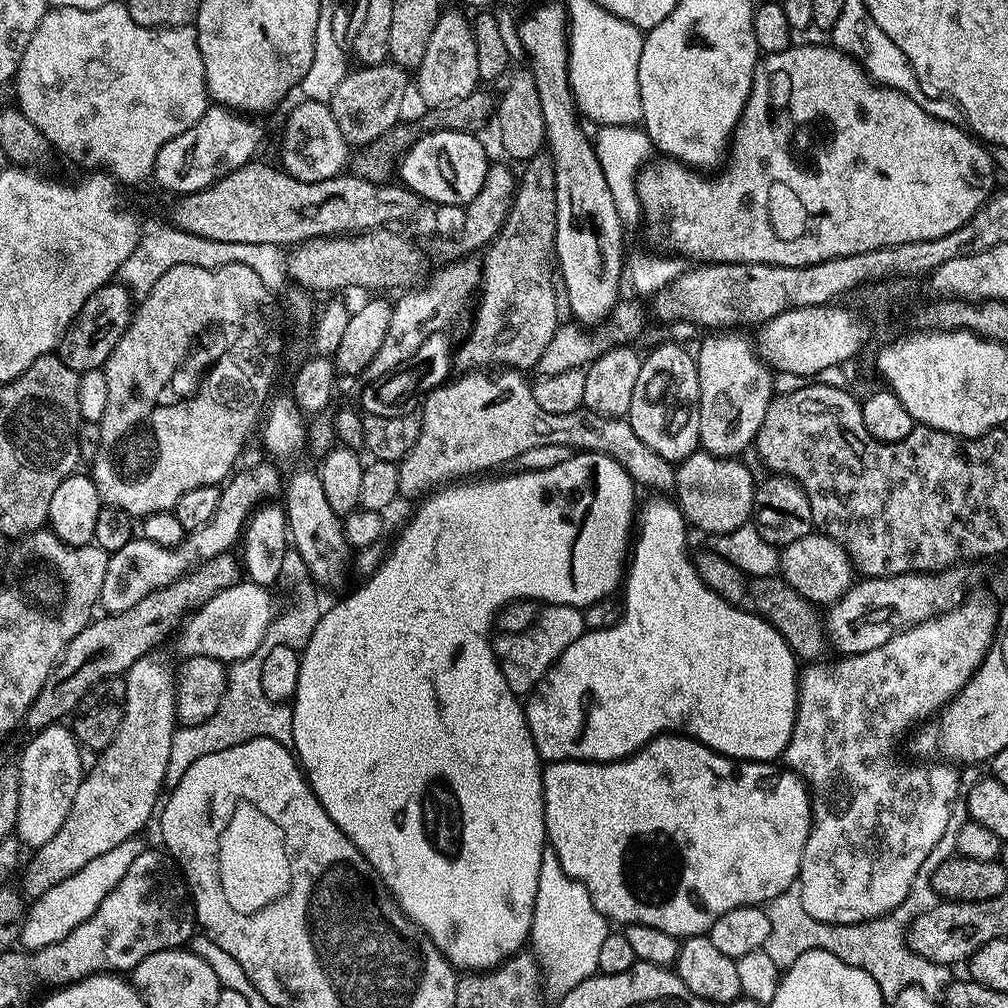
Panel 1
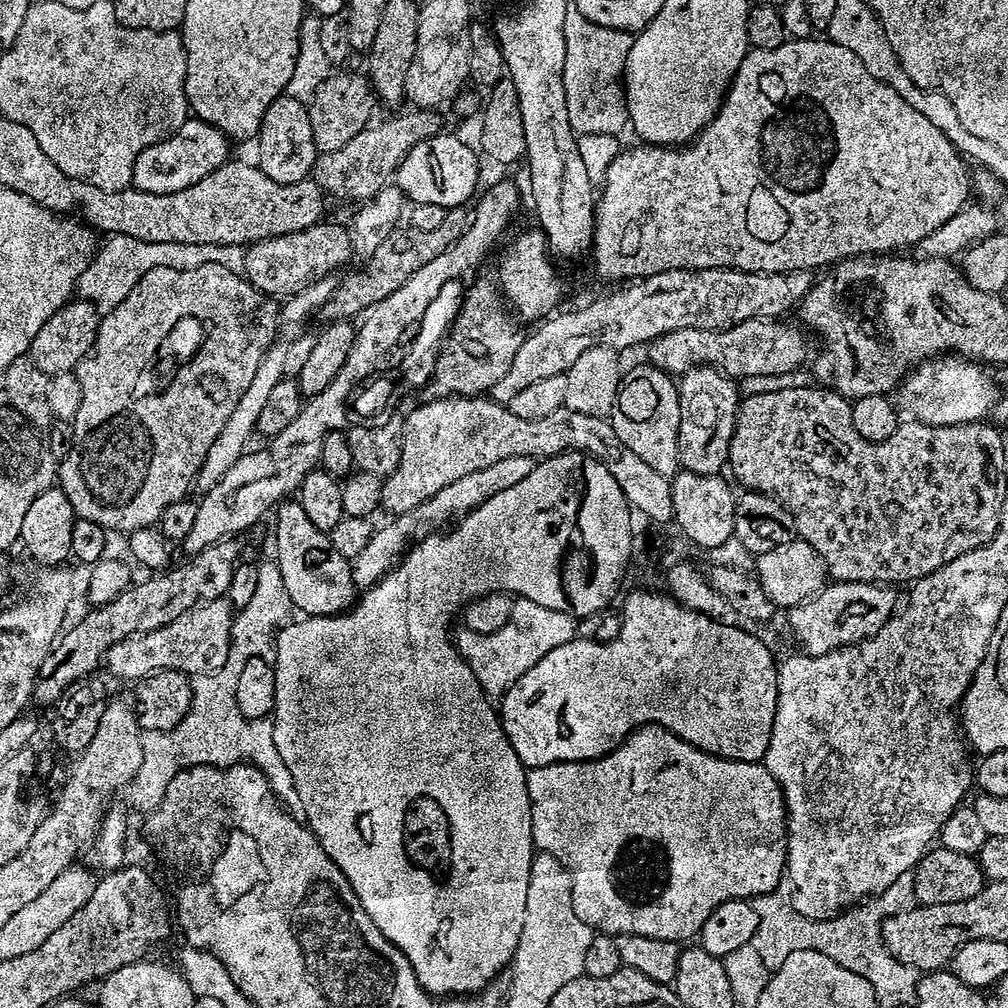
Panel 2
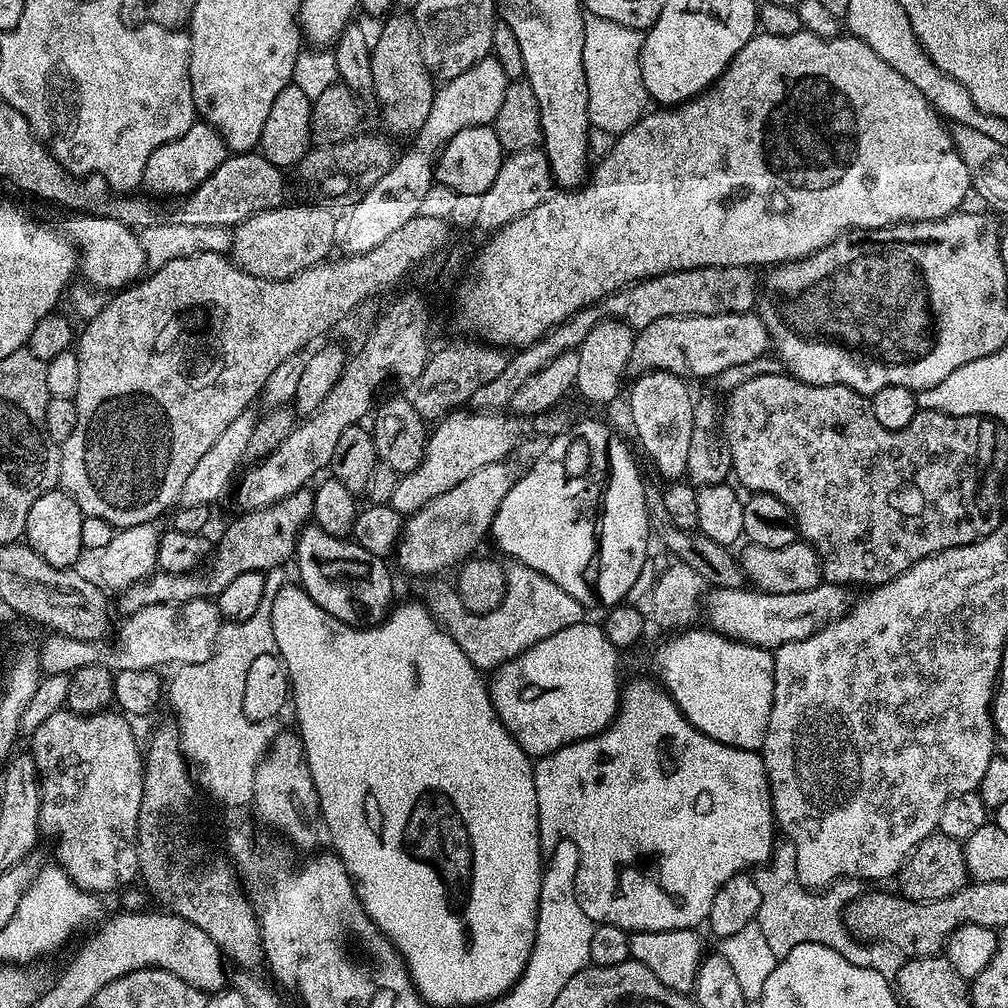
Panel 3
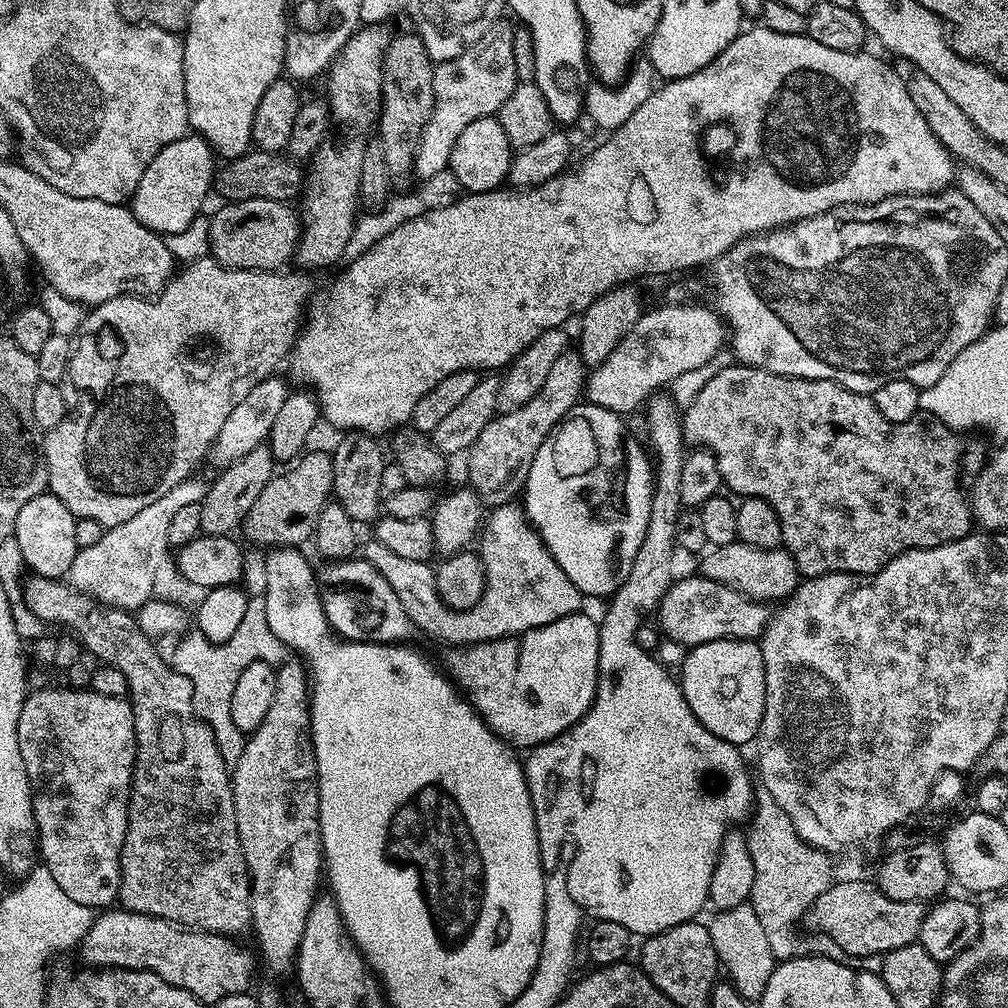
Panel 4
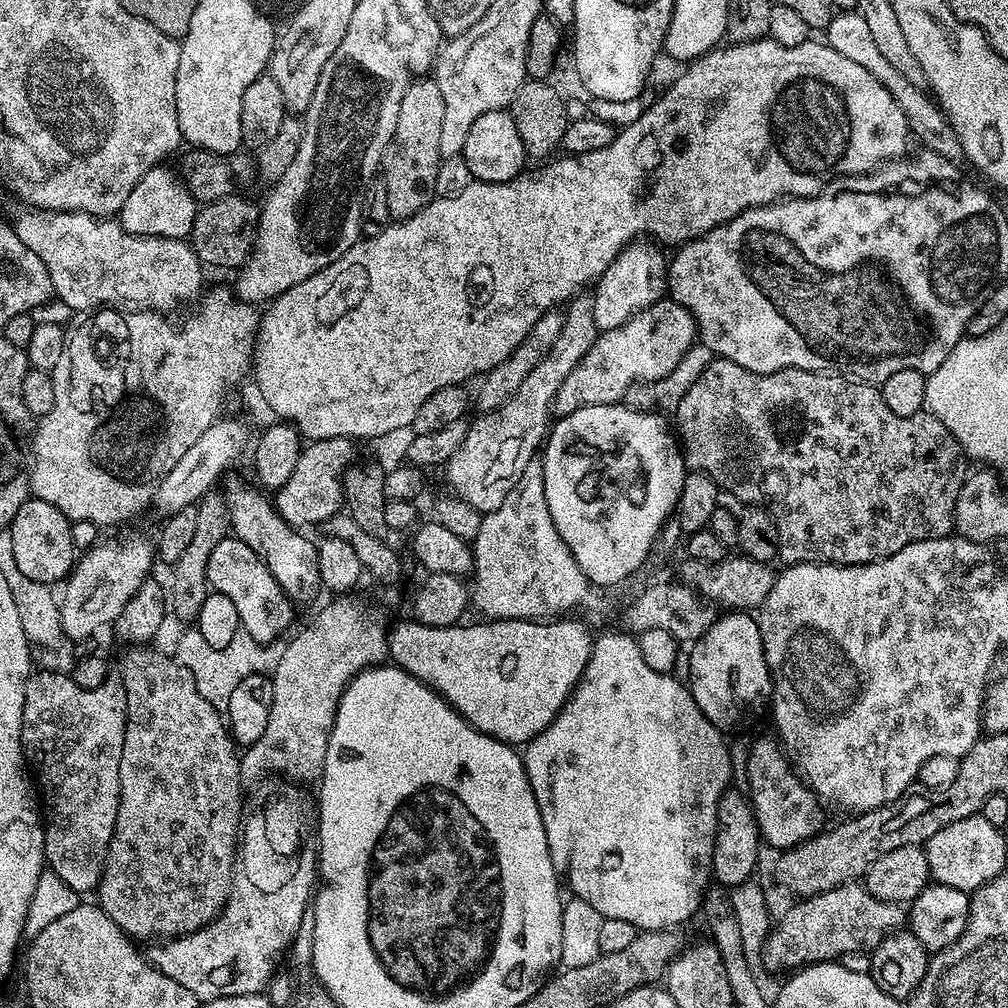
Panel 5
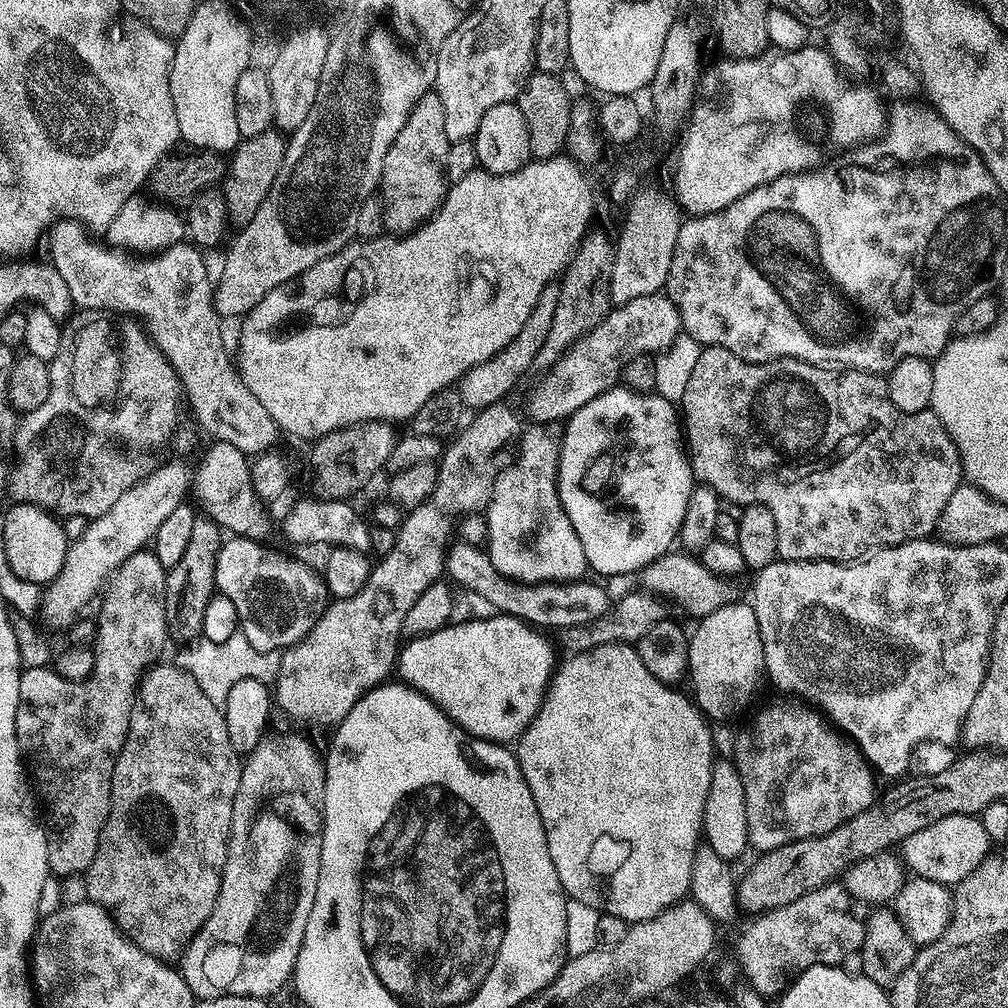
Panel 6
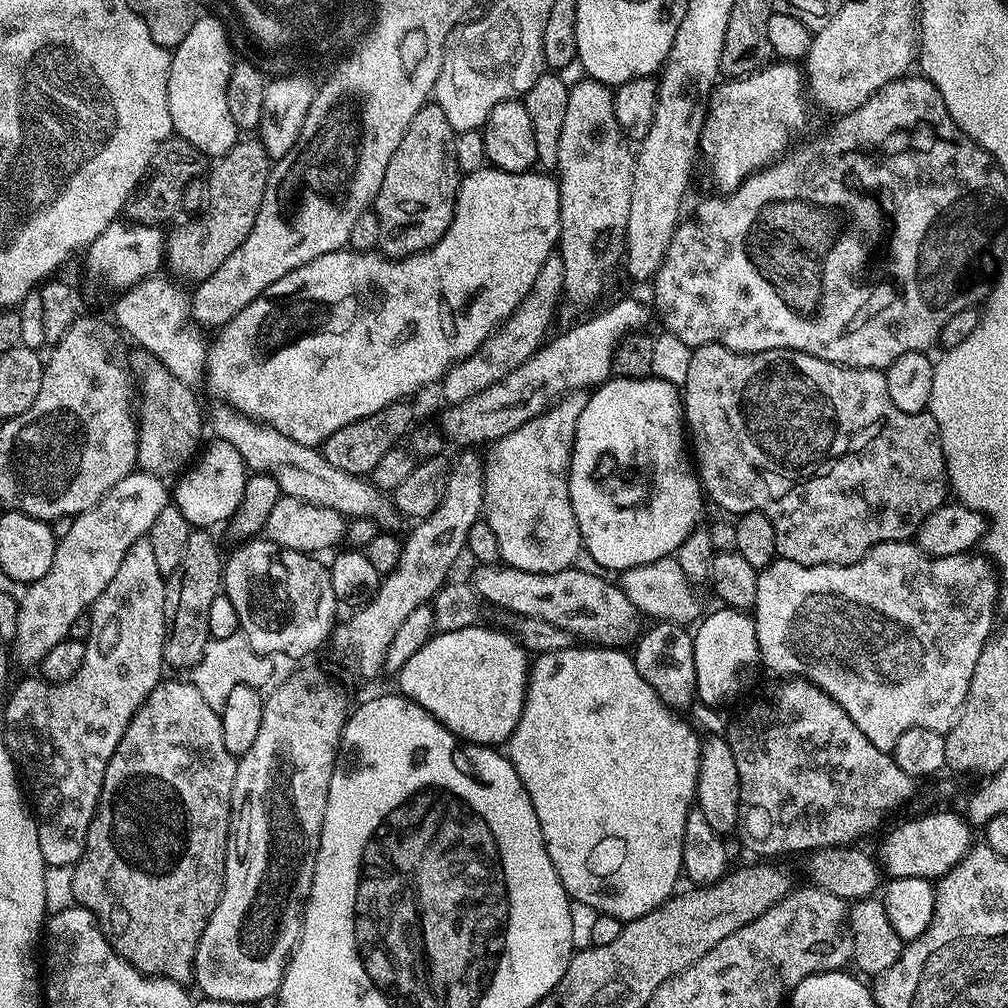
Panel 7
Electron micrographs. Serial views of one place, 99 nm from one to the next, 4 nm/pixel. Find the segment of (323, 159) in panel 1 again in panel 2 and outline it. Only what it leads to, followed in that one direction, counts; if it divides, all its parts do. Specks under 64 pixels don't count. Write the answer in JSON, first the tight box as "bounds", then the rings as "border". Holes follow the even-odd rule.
{"bounds":[254,94,318,180],"border":[[[296,94],[279,96],[270,110],[266,110],[260,123],[260,131],[254,140],[260,151],[259,163],[274,176],[284,180],[303,180],[311,173],[308,171],[315,169],[318,164],[318,129],[309,105],[307,108],[299,99],[304,101]]]}

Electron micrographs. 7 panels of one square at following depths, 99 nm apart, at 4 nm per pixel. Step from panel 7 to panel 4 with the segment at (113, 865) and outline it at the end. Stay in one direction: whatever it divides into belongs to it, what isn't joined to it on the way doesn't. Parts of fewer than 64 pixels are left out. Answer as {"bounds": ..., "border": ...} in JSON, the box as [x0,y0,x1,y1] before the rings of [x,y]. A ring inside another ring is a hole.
{"bounds":[23,575,252,937],"border":[[[29,575],[23,581],[24,601],[34,615],[44,622],[45,625],[61,624],[73,637],[80,642],[85,649],[97,655],[101,665],[114,667],[122,672],[128,683],[127,695],[130,697],[132,713],[134,714],[134,730],[136,731],[136,765],[132,771],[132,793],[128,799],[128,825],[126,826],[126,842],[122,846],[120,855],[120,894],[118,897],[119,907],[130,912],[145,912],[147,916],[154,916],[158,920],[166,920],[170,924],[183,926],[188,930],[202,932],[214,932],[222,936],[231,937],[232,932],[248,932],[252,922],[250,910],[250,898],[252,886],[246,866],[246,858],[242,854],[242,842],[238,838],[238,822],[234,818],[234,794],[232,793],[232,778],[230,764],[224,760],[222,751],[211,726],[205,724],[196,713],[195,702],[192,701],[191,683],[180,673],[172,668],[167,659],[160,657],[160,652],[151,636],[140,629],[137,617],[131,611],[121,608],[104,607],[97,603],[92,596],[80,592],[68,582],[51,580],[41,576]]]}

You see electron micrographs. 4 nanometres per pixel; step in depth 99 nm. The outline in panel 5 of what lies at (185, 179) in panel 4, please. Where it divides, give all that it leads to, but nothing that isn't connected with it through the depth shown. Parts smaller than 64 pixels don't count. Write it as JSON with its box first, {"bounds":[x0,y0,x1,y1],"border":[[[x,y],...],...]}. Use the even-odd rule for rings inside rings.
{"bounds":[118,166,198,240],"border":[[[168,166],[154,167],[138,178],[138,186],[130,190],[126,202],[119,210],[118,219],[121,226],[135,236],[183,240],[191,237],[198,201],[188,191],[187,183],[181,177],[180,180],[176,177],[175,170],[164,167]]]}

